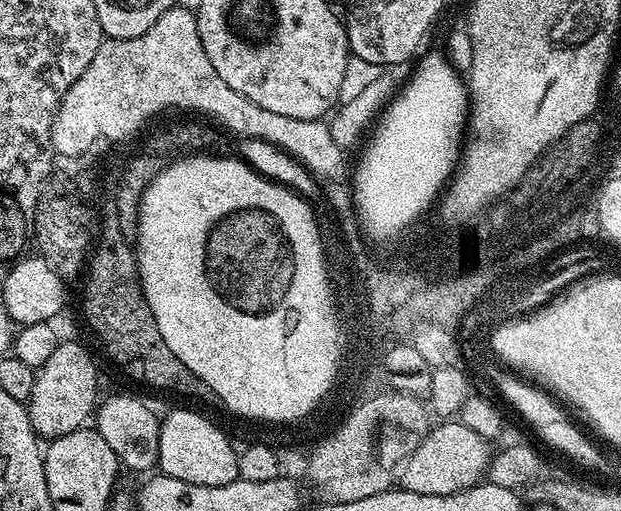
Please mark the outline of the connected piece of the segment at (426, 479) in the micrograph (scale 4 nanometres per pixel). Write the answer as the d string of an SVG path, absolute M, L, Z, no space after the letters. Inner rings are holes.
M446 419L435 424L427 433L426 438L416 447L416 451L410 456L400 470L401 488L416 495L452 495L479 484L485 478L486 468L490 465L492 456L491 442L486 441L476 431L464 427L457 419Z

